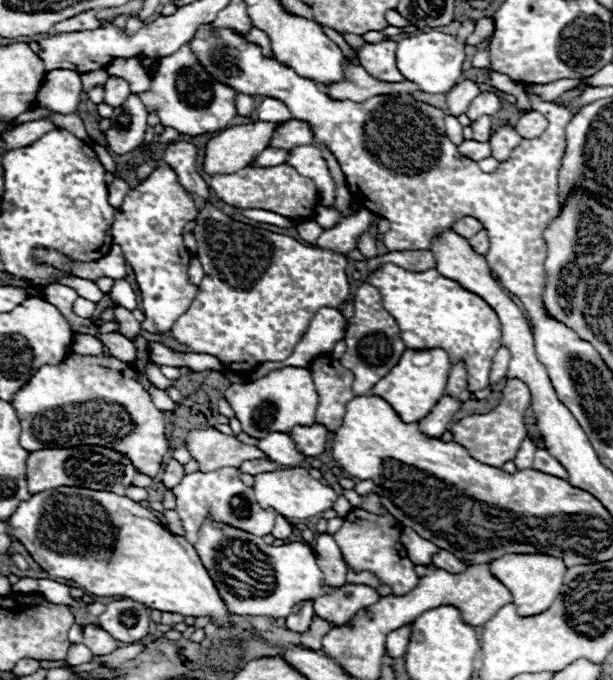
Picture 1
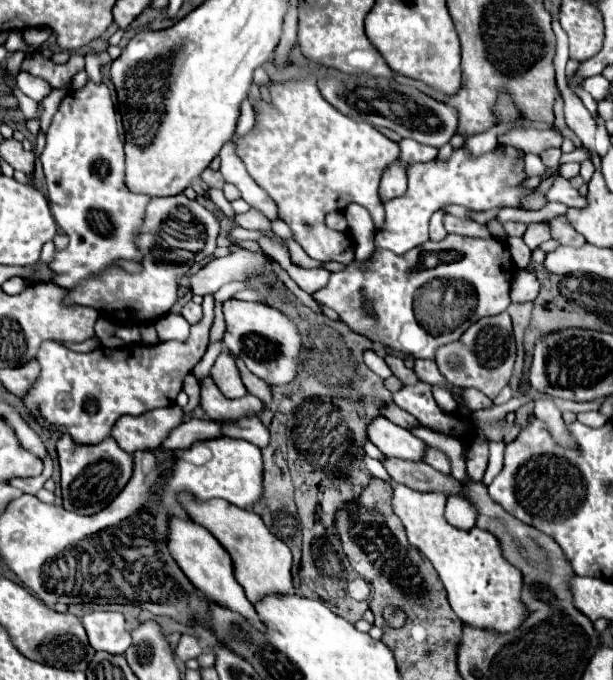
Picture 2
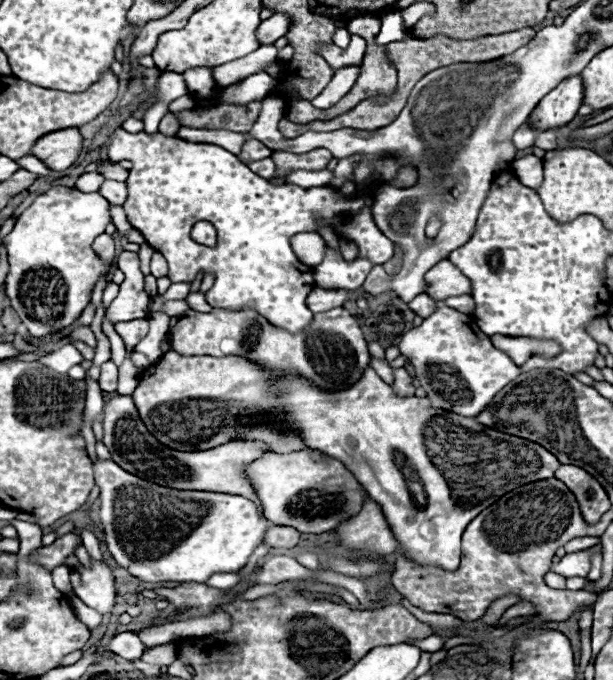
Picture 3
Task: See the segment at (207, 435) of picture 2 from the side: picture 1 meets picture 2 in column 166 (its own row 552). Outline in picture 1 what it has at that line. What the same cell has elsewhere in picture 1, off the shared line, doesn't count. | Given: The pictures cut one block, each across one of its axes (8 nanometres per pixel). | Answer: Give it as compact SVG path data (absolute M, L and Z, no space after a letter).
M440 550L438 554L434 554L434 556L432 556L432 564L434 564L436 568L448 570L448 572L462 572L462 570L468 568L466 564L462 564L462 562L460 562L454 554L450 554L448 550Z

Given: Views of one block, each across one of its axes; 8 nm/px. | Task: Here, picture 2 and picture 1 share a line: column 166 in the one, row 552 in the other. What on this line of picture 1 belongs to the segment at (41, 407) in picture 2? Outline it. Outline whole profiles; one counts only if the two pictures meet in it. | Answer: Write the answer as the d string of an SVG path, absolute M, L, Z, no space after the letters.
M354 508L344 518L342 528L332 534L332 538L336 540L344 560L348 562L348 566L354 572L364 572L364 570L374 572L384 584L392 586L394 596L400 596L400 594L410 592L420 580L418 574L414 572L414 564L410 562L410 558L406 554L406 548L400 542L400 530L402 530L402 526L392 514L376 516L376 514Z

